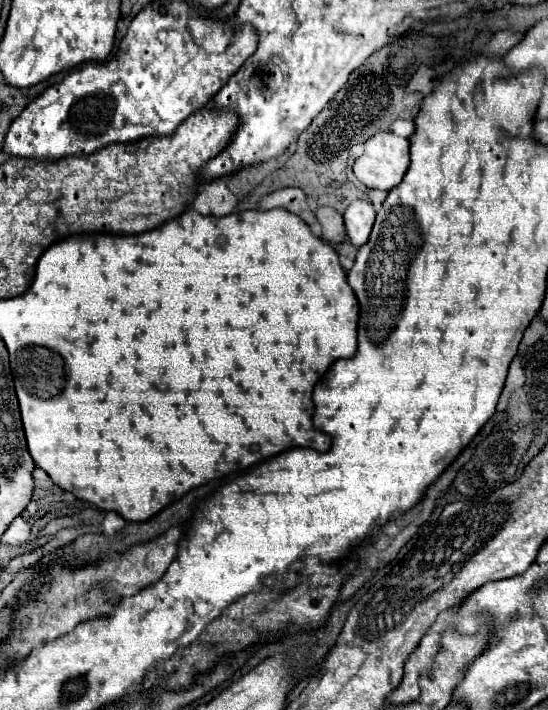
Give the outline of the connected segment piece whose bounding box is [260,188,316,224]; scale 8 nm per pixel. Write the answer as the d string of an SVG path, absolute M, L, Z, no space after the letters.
M282 188L282 190L276 190L276 192L272 192L272 194L268 194L268 196L262 198L260 208L262 210L284 208L284 210L296 214L298 218L302 218L306 224L314 224L316 222L314 212L306 204L306 194L300 188Z

